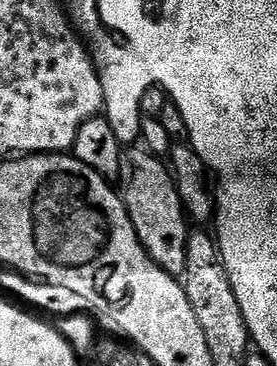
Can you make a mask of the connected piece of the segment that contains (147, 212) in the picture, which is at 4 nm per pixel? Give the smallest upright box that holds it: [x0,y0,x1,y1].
[120,148,188,276]

